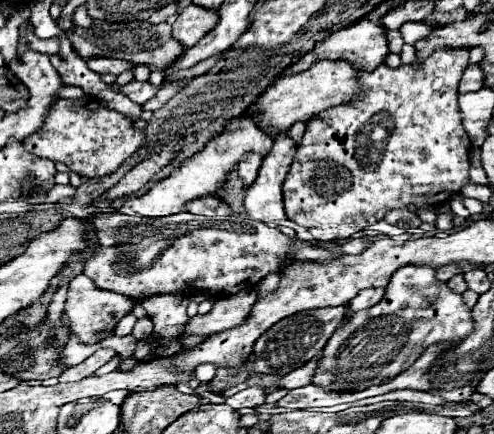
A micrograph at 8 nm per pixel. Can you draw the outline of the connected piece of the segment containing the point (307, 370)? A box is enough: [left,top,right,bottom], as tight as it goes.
[277,352,321,390]

